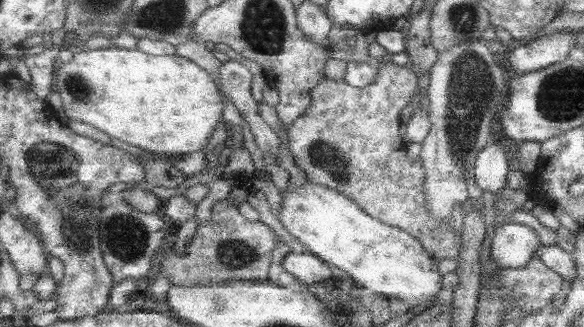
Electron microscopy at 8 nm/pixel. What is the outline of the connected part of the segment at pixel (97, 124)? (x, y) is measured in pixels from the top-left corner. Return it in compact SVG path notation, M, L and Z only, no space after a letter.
M118 47L83 50L70 62L58 66L54 86L59 91L64 115L69 120L86 122L110 138L117 138L142 151L166 156L204 151L225 114L226 97L213 76L199 64L176 54L154 56L137 48Z

